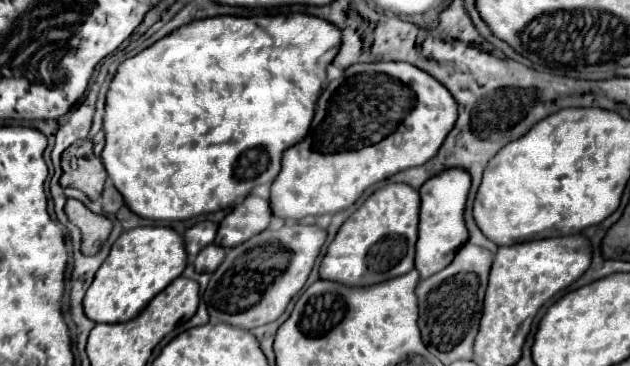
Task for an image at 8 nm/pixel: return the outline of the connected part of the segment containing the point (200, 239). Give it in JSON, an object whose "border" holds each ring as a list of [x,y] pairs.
{"border":[[[203,221],[203,223],[197,223],[191,229],[187,229],[187,233],[185,233],[185,251],[187,251],[189,261],[195,259],[195,255],[203,247],[213,243],[215,233],[217,233],[217,223],[213,223],[213,221]]]}

